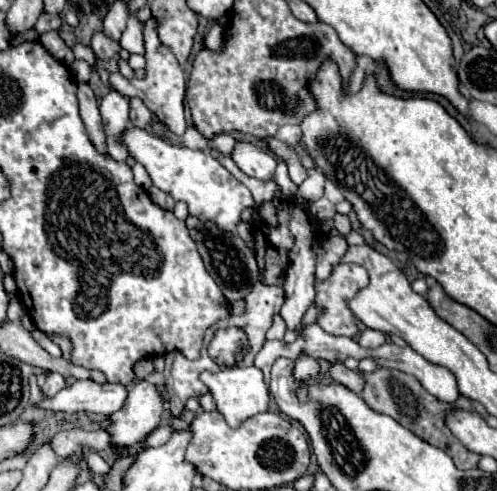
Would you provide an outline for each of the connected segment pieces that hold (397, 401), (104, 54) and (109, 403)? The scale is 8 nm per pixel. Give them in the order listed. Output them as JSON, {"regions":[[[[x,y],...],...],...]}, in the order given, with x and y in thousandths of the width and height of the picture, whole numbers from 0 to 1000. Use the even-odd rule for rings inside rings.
{"regions":[[[[765,749],[757,758],[728,762],[728,766],[736,774],[728,815],[753,839],[765,839],[765,843],[793,851],[801,864],[809,864],[813,872],[833,880],[841,892],[893,916],[901,929],[909,929],[918,949],[926,949],[930,957],[946,957],[946,953],[962,949],[966,929],[934,916],[934,908],[926,908],[926,896],[909,892],[909,884],[901,884],[901,872],[893,868],[893,859],[885,859],[885,835],[901,835],[901,823],[889,823],[881,811],[861,802],[837,770],[829,770],[825,762],[813,762],[805,754],[789,754],[789,749]]],[[[193,65],[185,73],[185,90],[181,94],[185,94],[185,102],[189,102],[189,110],[193,110],[197,122],[217,122],[217,118],[233,114],[237,102],[241,102],[241,90],[229,86],[229,81],[221,81],[209,65]]],[[[153,774],[145,786],[133,786],[113,807],[97,811],[85,802],[85,815],[72,823],[89,835],[125,835],[125,839],[197,839],[225,843],[249,827],[258,794],[245,782],[193,782],[193,778],[161,778]]]]}

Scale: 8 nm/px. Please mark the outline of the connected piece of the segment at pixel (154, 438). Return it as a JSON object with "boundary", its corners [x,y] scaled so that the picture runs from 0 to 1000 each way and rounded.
{"boundary":[[[318,868],[298,892],[294,892],[294,908],[318,908],[318,904],[330,904],[338,900],[346,884],[346,872],[342,868]]]}

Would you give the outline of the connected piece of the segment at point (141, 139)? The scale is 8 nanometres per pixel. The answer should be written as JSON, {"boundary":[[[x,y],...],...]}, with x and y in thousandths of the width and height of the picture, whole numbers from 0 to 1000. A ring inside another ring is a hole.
{"boundary":[[[258,257],[241,273],[241,289],[258,301],[258,314],[294,342],[314,383],[342,395],[350,407],[374,411],[382,436],[394,436],[398,444],[410,448],[427,448],[447,468],[467,468],[483,452],[483,436],[499,420],[511,420],[511,403],[503,387],[483,367],[475,367],[419,310],[346,297],[326,281],[270,257]]]}

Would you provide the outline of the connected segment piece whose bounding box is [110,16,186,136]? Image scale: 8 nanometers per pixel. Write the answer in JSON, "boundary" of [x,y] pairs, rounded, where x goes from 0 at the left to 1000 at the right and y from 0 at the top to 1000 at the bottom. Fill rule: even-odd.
{"boundary":[[[306,33],[302,41],[290,45],[290,118],[294,118],[294,159],[249,159],[241,147],[221,151],[221,175],[237,183],[241,191],[266,200],[278,196],[290,204],[290,212],[350,269],[350,273],[370,273],[374,265],[374,244],[370,244],[370,179],[374,179],[374,159],[370,143],[358,130],[350,106],[330,94],[318,77],[318,37]]]}

